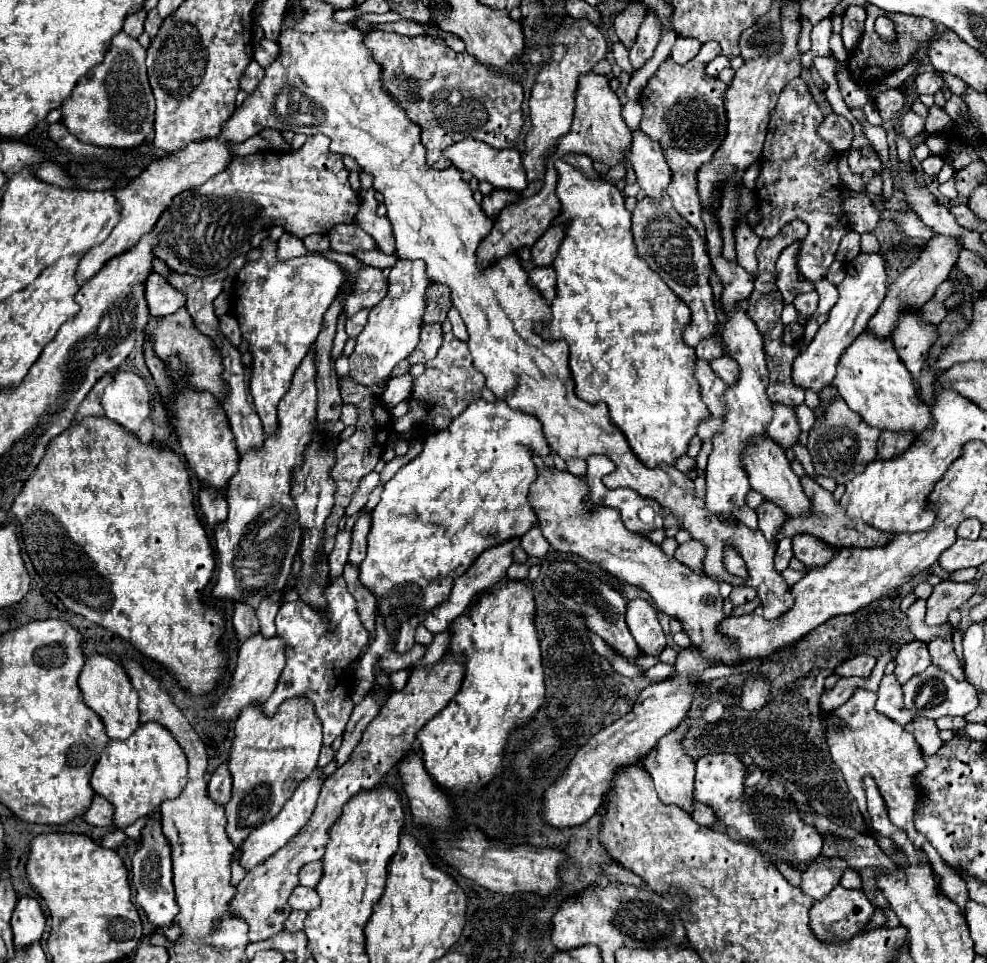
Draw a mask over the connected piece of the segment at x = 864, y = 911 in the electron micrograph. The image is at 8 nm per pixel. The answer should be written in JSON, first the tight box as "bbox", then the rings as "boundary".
{"bbox":[809,886,875,942],"boundary":[[[835,886],[825,898],[817,900],[809,910],[809,928],[813,936],[821,942],[845,942],[857,936],[867,922],[871,920],[875,906],[867,900],[863,890],[847,890],[843,886]]]}

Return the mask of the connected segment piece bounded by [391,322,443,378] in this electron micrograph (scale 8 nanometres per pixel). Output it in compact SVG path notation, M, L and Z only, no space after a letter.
M433 322L433 324L423 324L421 328L421 338L419 338L419 344L417 348L413 350L413 354L407 358L407 360L401 360L401 364L397 364L397 368L393 370L391 378L393 376L401 376L401 374L407 374L411 370L411 366L415 366L417 362L429 362L435 358L437 350L441 348L441 342L443 342L443 336L441 336L441 324Z

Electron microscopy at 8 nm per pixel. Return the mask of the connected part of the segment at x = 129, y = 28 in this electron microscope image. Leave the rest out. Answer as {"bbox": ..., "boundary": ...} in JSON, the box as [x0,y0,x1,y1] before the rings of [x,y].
{"bbox":[123,10,147,38],"boundary":[[[139,10],[139,12],[131,14],[131,16],[127,16],[123,30],[125,30],[129,36],[137,38],[137,36],[143,32],[143,20],[145,20],[145,16],[147,16],[145,10]]]}

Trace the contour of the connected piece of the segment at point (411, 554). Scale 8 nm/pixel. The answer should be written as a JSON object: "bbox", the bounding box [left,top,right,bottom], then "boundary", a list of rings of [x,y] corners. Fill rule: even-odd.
{"bbox":[361,398,554,622],"boundary":[[[483,398],[481,400],[475,400],[471,402],[463,412],[461,416],[453,418],[453,422],[449,424],[447,430],[441,430],[433,436],[429,436],[423,444],[423,452],[411,460],[409,464],[405,464],[403,468],[399,468],[399,472],[385,484],[385,490],[381,494],[381,502],[377,504],[377,508],[373,510],[373,520],[371,520],[371,532],[369,532],[369,546],[367,546],[367,556],[365,560],[361,562],[361,582],[367,584],[369,590],[375,592],[375,596],[379,598],[379,608],[381,608],[381,618],[385,618],[387,614],[393,614],[399,618],[399,622],[405,622],[409,620],[411,616],[417,616],[417,614],[425,614],[429,612],[431,608],[435,608],[437,604],[441,604],[451,588],[453,588],[453,576],[459,576],[463,574],[475,560],[481,552],[485,552],[487,548],[493,548],[497,544],[505,544],[507,540],[513,540],[513,538],[521,538],[525,532],[529,532],[533,526],[537,526],[537,514],[535,510],[531,508],[529,504],[529,484],[533,482],[533,478],[537,476],[537,468],[533,464],[533,456],[540,456],[544,463],[549,467],[554,467],[553,460],[549,457],[551,454],[551,448],[543,436],[543,426],[541,422],[523,412],[523,410],[513,410],[507,406],[505,400],[495,400],[495,402],[485,402]]]}

